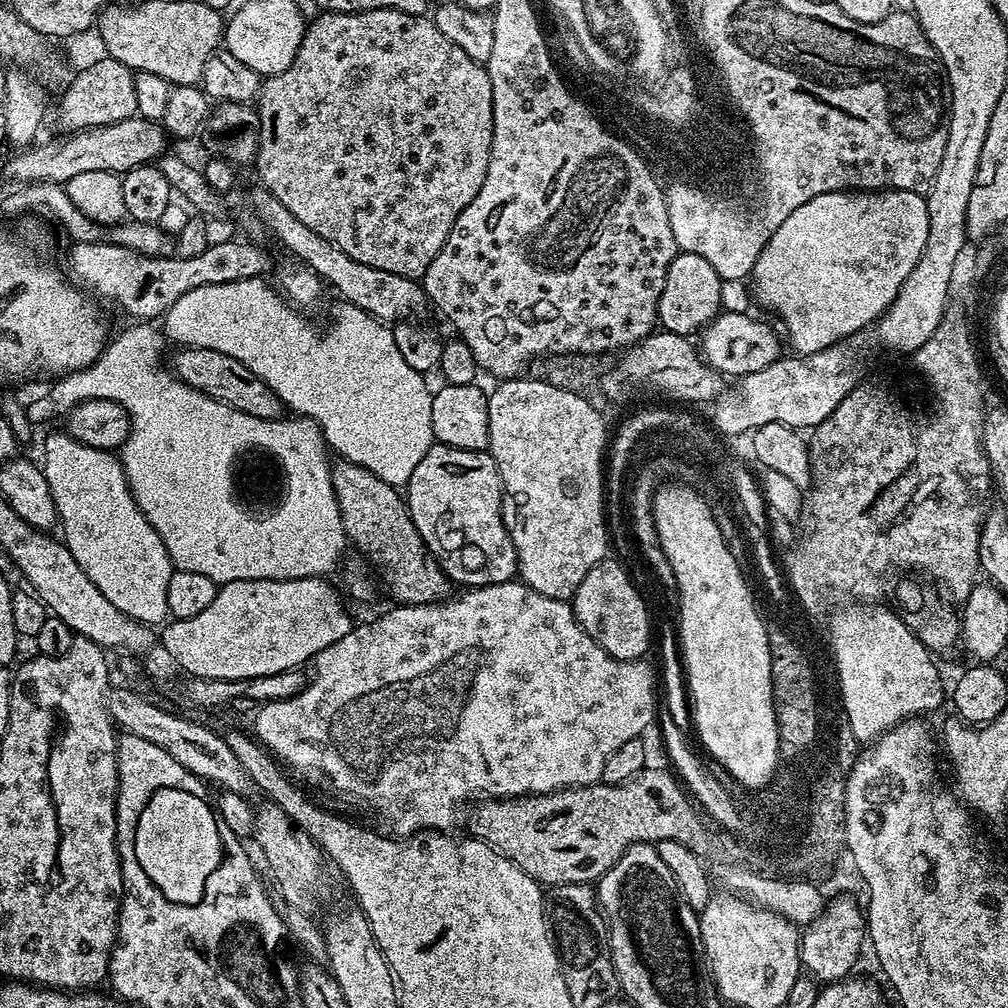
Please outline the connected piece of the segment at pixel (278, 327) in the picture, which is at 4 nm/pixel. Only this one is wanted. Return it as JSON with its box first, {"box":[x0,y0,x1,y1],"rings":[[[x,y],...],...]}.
{"box":[162,278,434,485],"rings":[[[257,278],[222,282],[198,286],[182,294],[182,298],[178,298],[162,317],[165,337],[169,341],[177,340],[177,345],[185,348],[218,350],[218,354],[238,358],[246,370],[254,370],[254,374],[274,390],[289,413],[313,421],[322,430],[323,443],[331,451],[333,448],[339,459],[370,470],[370,474],[382,478],[387,484],[407,485],[410,474],[414,474],[418,462],[426,458],[426,450],[430,450],[434,443],[430,418],[433,389],[424,381],[427,380],[425,373],[412,369],[403,360],[398,342],[394,342],[392,328],[385,321],[366,314],[366,310],[358,310],[353,304],[337,303],[332,325],[325,332],[319,332],[304,317],[307,315],[303,311],[293,307],[266,281]]]}

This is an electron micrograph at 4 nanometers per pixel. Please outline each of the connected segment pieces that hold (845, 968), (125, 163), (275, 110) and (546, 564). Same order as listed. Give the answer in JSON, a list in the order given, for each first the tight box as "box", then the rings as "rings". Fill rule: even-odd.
[{"box":[800,895,866,985],"rings":[[[851,895],[834,896],[825,903],[820,917],[803,929],[800,937],[803,971],[821,985],[835,984],[837,980],[851,977],[857,967],[859,946],[865,940],[866,912],[861,901]]]},{"box":[8,114,166,185],"rings":[[[139,114],[126,118],[122,122],[114,122],[106,126],[94,126],[83,128],[81,132],[68,132],[61,140],[48,140],[45,144],[33,143],[23,150],[17,151],[17,156],[8,164],[8,172],[20,184],[37,184],[38,182],[50,182],[51,184],[67,185],[70,178],[77,174],[87,174],[89,170],[102,170],[103,172],[115,172],[123,174],[131,168],[137,168],[140,164],[152,164],[159,161],[165,155],[164,140],[166,133],[155,120],[143,120]]]},{"box":[254,8,494,277],"rings":[[[379,8],[350,14],[320,12],[317,17],[313,24],[311,21],[305,27],[294,62],[290,62],[282,74],[269,76],[260,85],[260,94],[254,101],[256,117],[260,120],[254,161],[256,176],[263,188],[270,190],[270,194],[274,194],[274,198],[278,198],[278,202],[298,218],[298,222],[310,226],[314,234],[322,234],[326,242],[334,242],[334,246],[350,254],[354,262],[366,262],[366,266],[378,266],[378,270],[390,270],[390,274],[399,276],[423,277],[438,250],[442,250],[446,238],[450,238],[450,230],[458,214],[474,202],[474,194],[478,194],[478,190],[482,190],[482,182],[486,182],[494,130],[494,102],[487,67],[474,62],[470,54],[450,42],[450,38],[446,38],[446,34],[442,34],[427,15],[415,16],[402,10]]]},{"box":[487,378,610,601],"rings":[[[517,378],[514,380],[500,380],[496,389],[488,392],[488,421],[490,422],[490,438],[487,451],[492,453],[498,466],[500,485],[504,488],[504,501],[502,502],[502,518],[510,538],[514,542],[518,576],[523,583],[530,585],[538,594],[546,594],[546,598],[558,598],[571,601],[573,594],[582,586],[582,578],[598,566],[609,555],[608,528],[604,525],[604,512],[606,513],[606,453],[610,447],[610,431],[604,425],[600,412],[588,401],[587,395],[571,392],[549,384],[543,378],[528,380]]]}]

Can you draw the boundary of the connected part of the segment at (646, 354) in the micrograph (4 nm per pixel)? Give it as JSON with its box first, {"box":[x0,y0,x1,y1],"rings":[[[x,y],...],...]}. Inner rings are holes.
{"box":[600,330,725,406],"rings":[[[663,330],[653,331],[651,336],[633,344],[631,348],[623,349],[622,354],[615,357],[616,364],[612,364],[600,376],[600,392],[608,400],[616,404],[624,404],[627,400],[644,400],[640,402],[652,402],[655,396],[661,396],[664,402],[679,402],[688,406],[691,400],[708,400],[719,397],[725,391],[725,377],[709,366],[696,348],[693,341],[686,336],[679,336],[673,332]]]}

